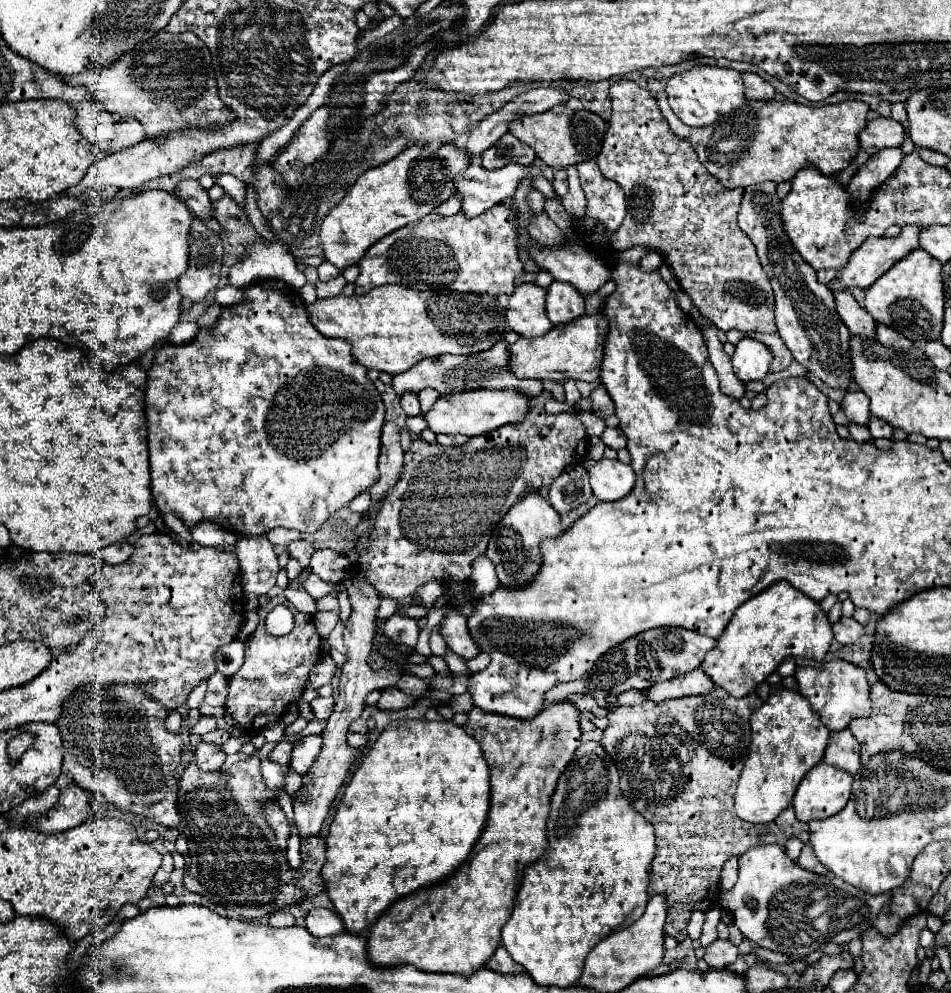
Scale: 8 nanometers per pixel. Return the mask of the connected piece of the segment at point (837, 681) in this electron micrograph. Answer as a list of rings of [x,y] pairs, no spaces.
[[[830,660],[818,668],[804,666],[804,668],[798,668],[796,680],[800,686],[800,694],[810,702],[810,706],[818,714],[820,722],[824,722],[824,726],[832,732],[844,730],[850,724],[850,720],[868,716],[872,712],[870,698],[868,698],[870,686],[866,682],[864,670],[850,662]]]

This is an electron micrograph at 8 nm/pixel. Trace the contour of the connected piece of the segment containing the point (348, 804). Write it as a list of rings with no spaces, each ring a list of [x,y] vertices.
[[[406,718],[390,722],[346,784],[346,796],[338,804],[326,838],[328,848],[322,878],[348,932],[358,934],[366,930],[396,900],[452,876],[480,840],[488,822],[488,810],[490,770],[478,742],[462,726],[450,720],[428,722]]]

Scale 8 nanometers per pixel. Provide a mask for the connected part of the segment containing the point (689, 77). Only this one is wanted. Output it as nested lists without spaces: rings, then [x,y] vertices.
[[[696,66],[688,72],[676,74],[666,84],[666,94],[670,108],[674,114],[686,124],[694,128],[704,128],[714,124],[720,116],[728,116],[736,108],[742,108],[746,102],[742,74],[728,68],[710,68],[710,66]]]

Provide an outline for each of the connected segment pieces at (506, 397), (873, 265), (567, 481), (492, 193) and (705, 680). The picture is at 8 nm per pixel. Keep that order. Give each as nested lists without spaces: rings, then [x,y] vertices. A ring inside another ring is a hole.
[[[478,388],[478,390],[468,390],[468,392],[458,392],[458,394],[448,394],[440,396],[434,408],[426,414],[422,414],[428,422],[428,428],[432,432],[444,432],[444,434],[464,434],[468,438],[492,432],[504,424],[520,424],[524,420],[526,412],[530,408],[530,396],[524,396],[520,390],[488,390],[488,388]]]
[[[904,226],[894,238],[868,238],[842,268],[838,280],[844,286],[868,288],[880,274],[888,272],[906,254],[920,248],[918,234],[922,228]]]
[[[582,466],[566,468],[550,486],[550,506],[558,514],[568,514],[592,496],[588,472]]]
[[[470,164],[460,176],[456,176],[456,192],[462,200],[462,214],[468,218],[480,216],[494,204],[504,202],[510,198],[520,184],[522,178],[526,178],[528,168],[518,164],[508,164],[500,170],[488,172],[486,168],[478,164]]]
[[[698,668],[684,676],[676,676],[674,680],[654,684],[652,688],[646,688],[642,692],[650,702],[664,702],[668,698],[702,696],[702,694],[708,694],[712,688],[714,688],[714,682],[708,678],[706,672],[702,672],[702,668]]]

